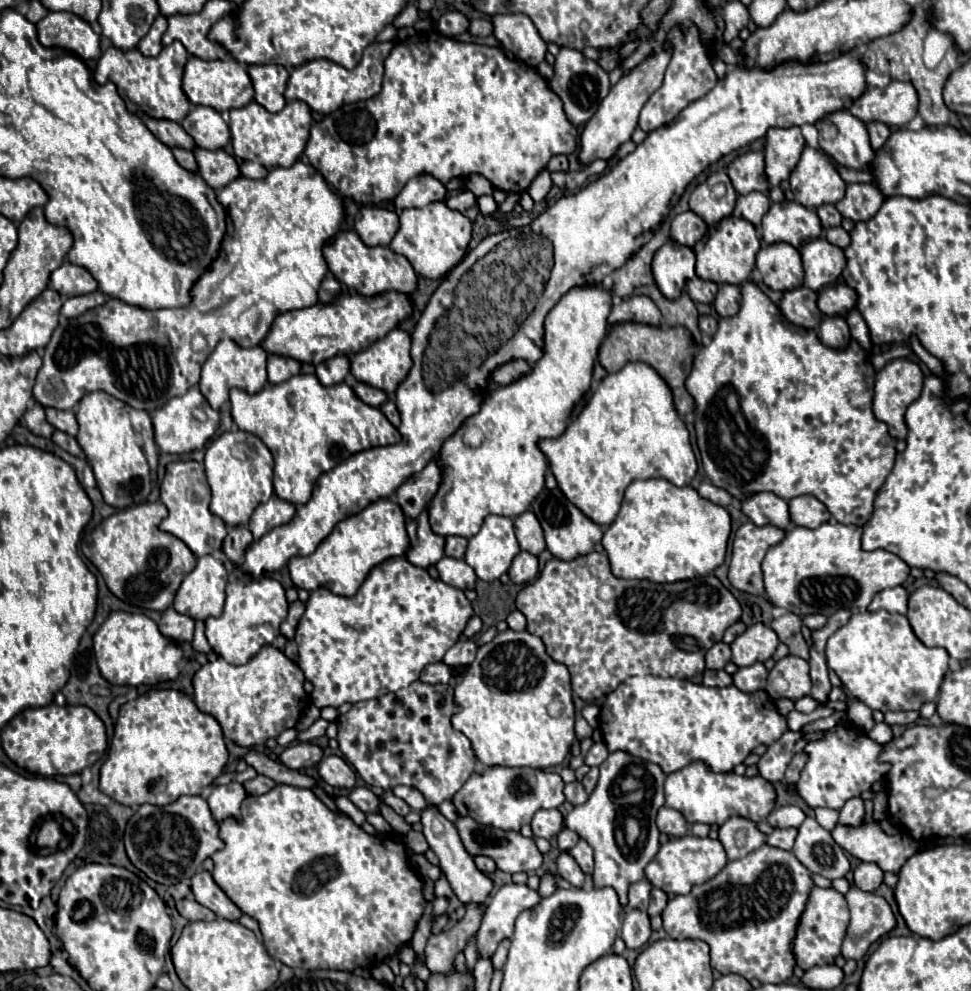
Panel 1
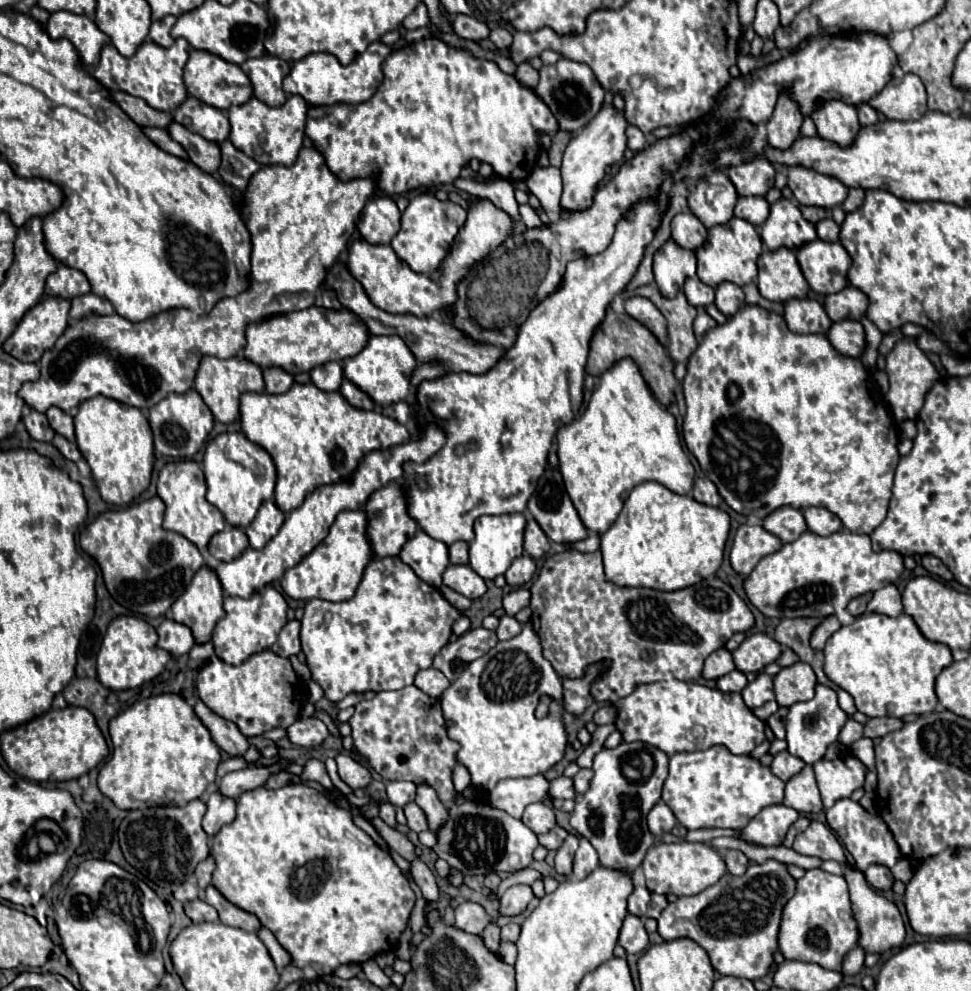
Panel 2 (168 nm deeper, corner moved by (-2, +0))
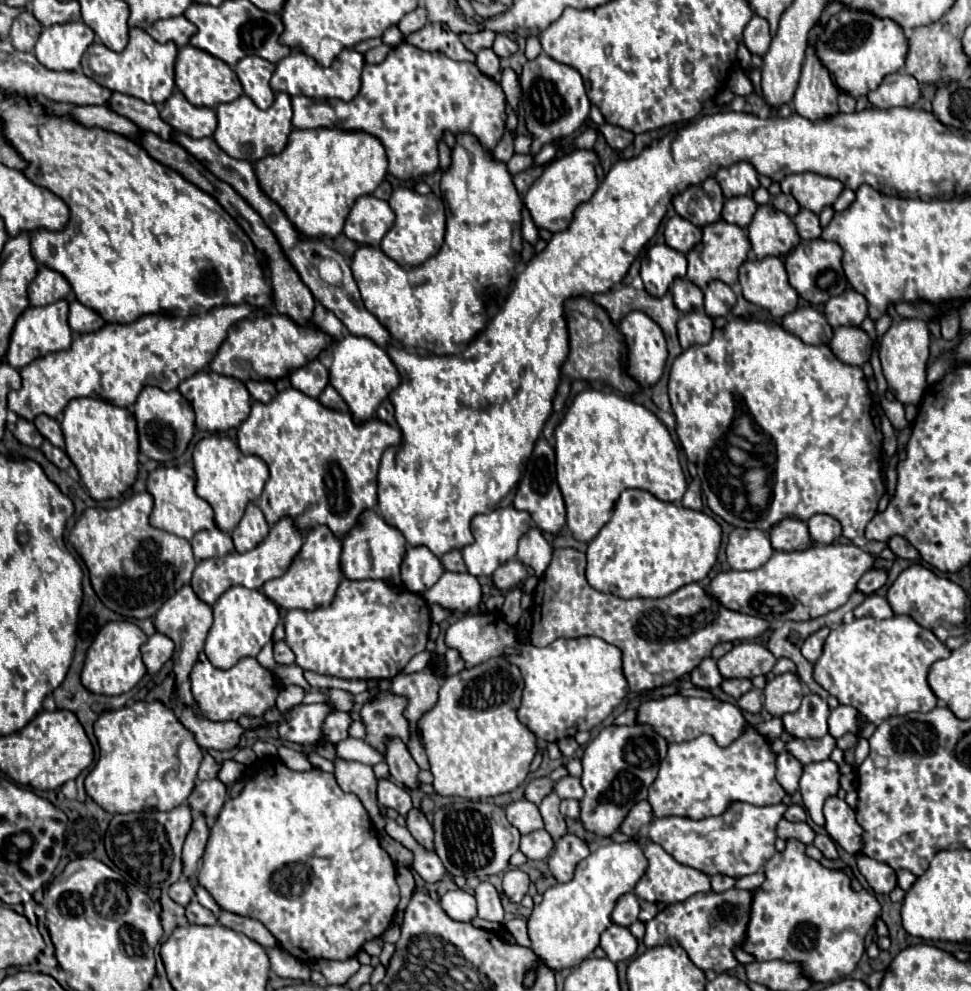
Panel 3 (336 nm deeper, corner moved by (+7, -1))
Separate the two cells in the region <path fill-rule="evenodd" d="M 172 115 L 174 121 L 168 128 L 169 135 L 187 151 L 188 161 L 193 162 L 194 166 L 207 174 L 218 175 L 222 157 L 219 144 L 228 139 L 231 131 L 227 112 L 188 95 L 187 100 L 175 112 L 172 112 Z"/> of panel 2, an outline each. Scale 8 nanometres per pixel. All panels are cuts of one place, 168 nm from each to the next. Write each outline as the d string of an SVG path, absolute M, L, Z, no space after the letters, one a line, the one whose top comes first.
M191 95L172 115L173 120L185 126L186 130L217 144L225 142L231 131L227 112L204 104Z
M173 121L168 128L169 135L175 142L179 142L187 151L188 161L204 170L207 174L218 175L221 165L221 150L217 142L205 140L199 134L185 129L185 126Z

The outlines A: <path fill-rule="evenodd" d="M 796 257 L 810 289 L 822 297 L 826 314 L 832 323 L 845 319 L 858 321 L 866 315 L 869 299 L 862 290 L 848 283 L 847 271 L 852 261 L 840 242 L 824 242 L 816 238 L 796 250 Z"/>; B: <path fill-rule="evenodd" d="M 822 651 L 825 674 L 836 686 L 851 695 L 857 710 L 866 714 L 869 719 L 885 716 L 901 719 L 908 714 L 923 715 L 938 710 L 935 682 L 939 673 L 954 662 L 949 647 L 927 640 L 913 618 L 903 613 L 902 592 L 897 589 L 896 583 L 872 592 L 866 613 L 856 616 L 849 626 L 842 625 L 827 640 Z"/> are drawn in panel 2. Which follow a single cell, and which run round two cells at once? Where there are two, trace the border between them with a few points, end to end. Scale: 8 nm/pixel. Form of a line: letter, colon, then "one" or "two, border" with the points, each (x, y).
A: two, border (849, 284), (840, 290), (821, 296)
B: two, border (866, 612), (876, 611), (890, 616), (902, 613)

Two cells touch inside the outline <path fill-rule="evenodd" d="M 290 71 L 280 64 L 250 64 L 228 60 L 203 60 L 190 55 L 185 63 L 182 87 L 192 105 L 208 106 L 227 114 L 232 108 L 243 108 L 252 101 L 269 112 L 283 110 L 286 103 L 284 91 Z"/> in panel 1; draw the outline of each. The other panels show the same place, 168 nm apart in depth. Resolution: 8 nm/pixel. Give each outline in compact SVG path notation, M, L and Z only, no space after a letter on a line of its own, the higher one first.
M190 55L185 63L182 87L192 105L208 106L217 112L227 114L232 108L243 108L254 101L254 89L248 74L248 65L228 60L203 60Z
M250 64L248 74L253 83L254 101L272 113L283 110L290 71L280 64Z

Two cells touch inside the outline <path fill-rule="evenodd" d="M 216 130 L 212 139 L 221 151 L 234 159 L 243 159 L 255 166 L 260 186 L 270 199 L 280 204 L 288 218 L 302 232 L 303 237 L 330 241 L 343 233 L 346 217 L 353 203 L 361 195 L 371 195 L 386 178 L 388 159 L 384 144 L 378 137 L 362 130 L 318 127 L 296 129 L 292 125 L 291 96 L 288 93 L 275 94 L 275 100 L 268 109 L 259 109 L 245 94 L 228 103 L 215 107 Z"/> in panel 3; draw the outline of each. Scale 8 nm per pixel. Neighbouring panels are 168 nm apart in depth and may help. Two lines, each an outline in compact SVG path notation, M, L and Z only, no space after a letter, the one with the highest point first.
M288 93L275 94L275 100L268 109L259 109L245 94L228 103L220 103L215 107L217 115L216 130L212 139L221 151L234 159L255 164L266 155L280 153L288 141L288 135L293 131L291 96Z
M296 129L280 153L254 164L260 186L280 204L303 237L330 241L343 233L346 217L361 195L371 195L386 178L388 159L378 137L362 130Z

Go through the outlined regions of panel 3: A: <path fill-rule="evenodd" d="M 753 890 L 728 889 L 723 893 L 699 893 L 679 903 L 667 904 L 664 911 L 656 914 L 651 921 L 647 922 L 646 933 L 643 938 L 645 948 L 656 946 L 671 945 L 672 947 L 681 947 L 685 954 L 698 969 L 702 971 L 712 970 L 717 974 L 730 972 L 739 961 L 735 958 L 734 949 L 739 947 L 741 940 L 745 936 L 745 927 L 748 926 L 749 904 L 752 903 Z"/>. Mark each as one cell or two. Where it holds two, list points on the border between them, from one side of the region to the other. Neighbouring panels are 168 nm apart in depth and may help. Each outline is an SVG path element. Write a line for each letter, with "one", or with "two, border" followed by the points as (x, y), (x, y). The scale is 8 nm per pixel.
A: one

